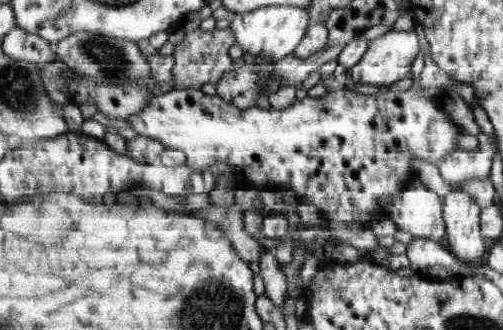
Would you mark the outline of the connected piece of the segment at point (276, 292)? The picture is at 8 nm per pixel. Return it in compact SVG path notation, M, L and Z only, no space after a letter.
M267 250L267 254L263 254L261 262L261 276L263 276L263 282L265 282L265 294L267 298L277 306L281 308L283 302L285 302L285 294L287 294L287 278L285 278L285 272L281 270L277 258L273 256L271 250Z

